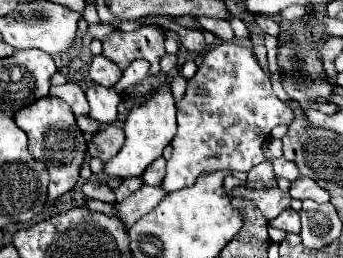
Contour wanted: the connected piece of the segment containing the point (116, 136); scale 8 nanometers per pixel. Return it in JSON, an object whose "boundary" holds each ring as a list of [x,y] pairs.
{"boundary":[[[108,124],[104,130],[100,128],[92,140],[88,142],[88,152],[92,158],[100,158],[102,162],[108,162],[114,158],[116,152],[120,152],[124,144],[124,130],[116,124]]]}

